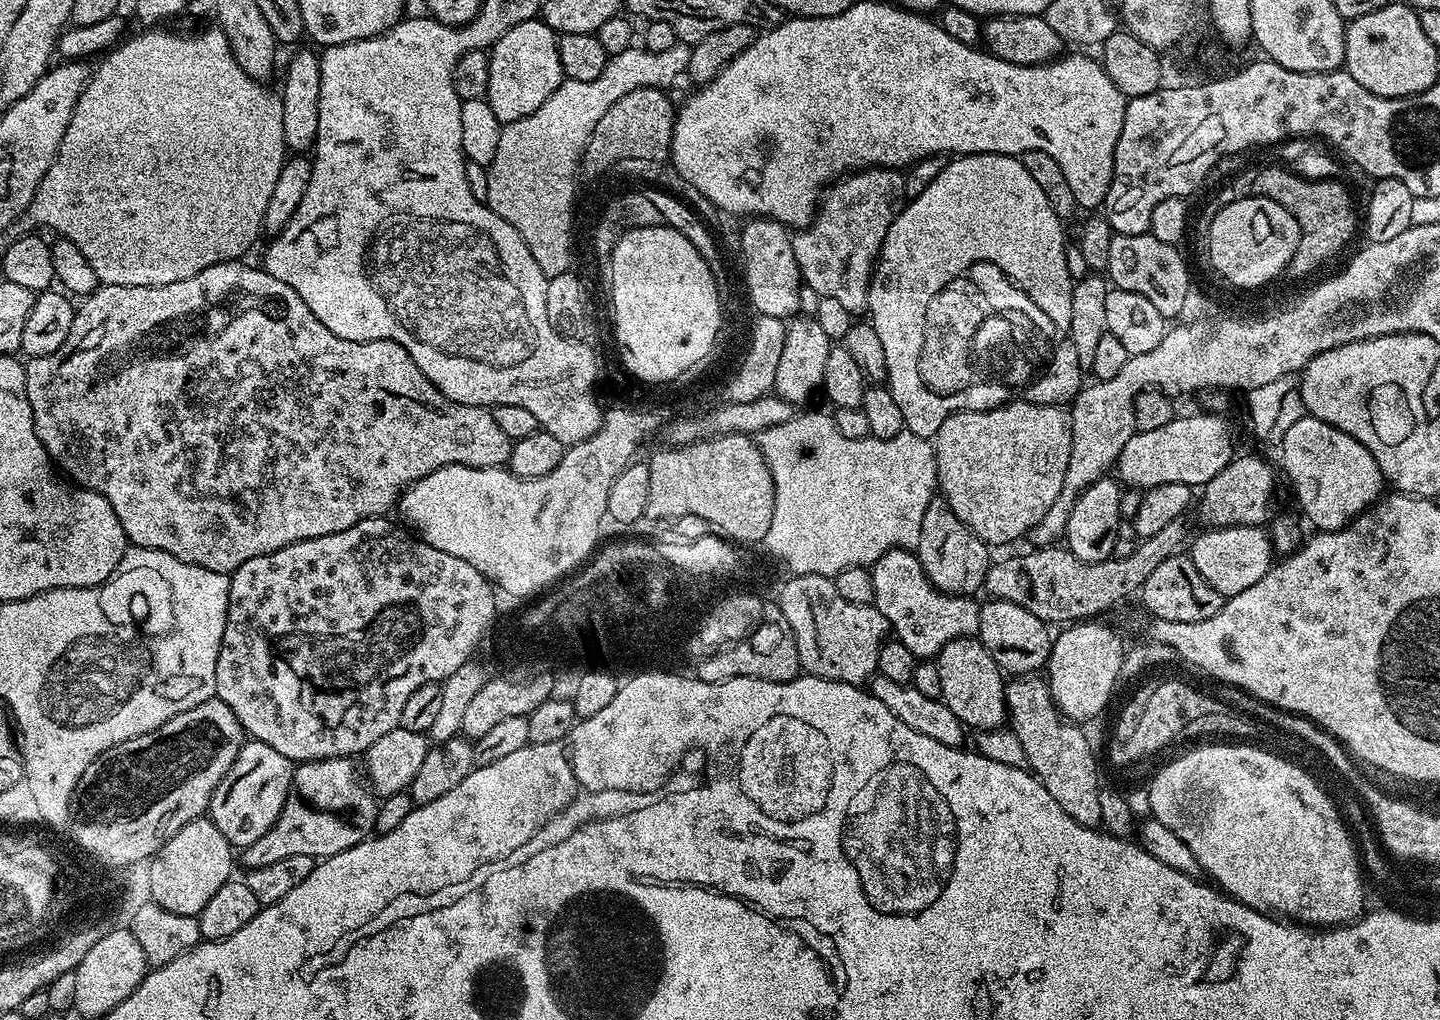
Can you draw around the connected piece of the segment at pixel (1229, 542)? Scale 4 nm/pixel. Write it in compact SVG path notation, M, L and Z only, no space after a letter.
M1209 527L1204 531L1208 532L1191 541L1190 555L1194 566L1198 566L1198 574L1202 574L1202 578L1206 578L1206 582L1210 582L1210 586L1214 586L1214 590L1218 590L1222 597L1227 598L1242 594L1242 590L1250 590L1250 586L1254 586L1258 578L1265 576L1274 563L1272 541L1263 527Z

